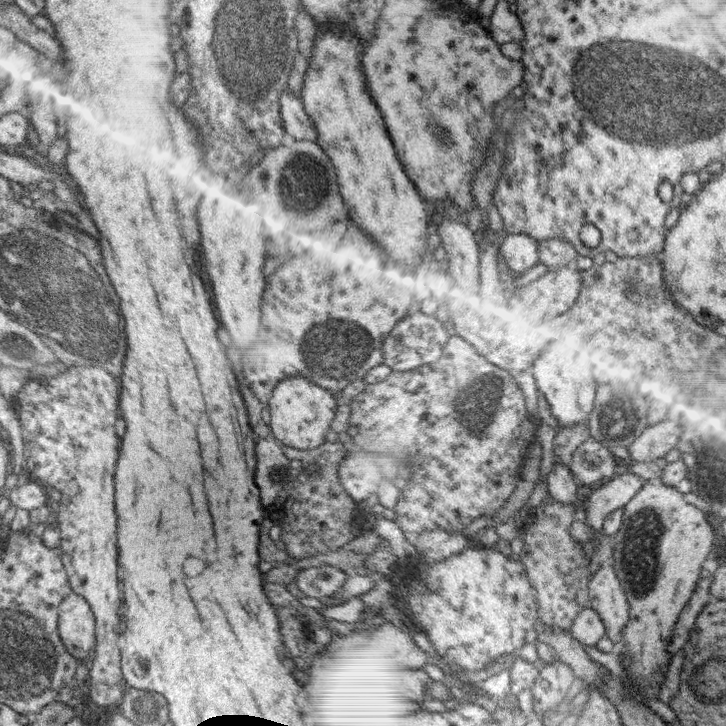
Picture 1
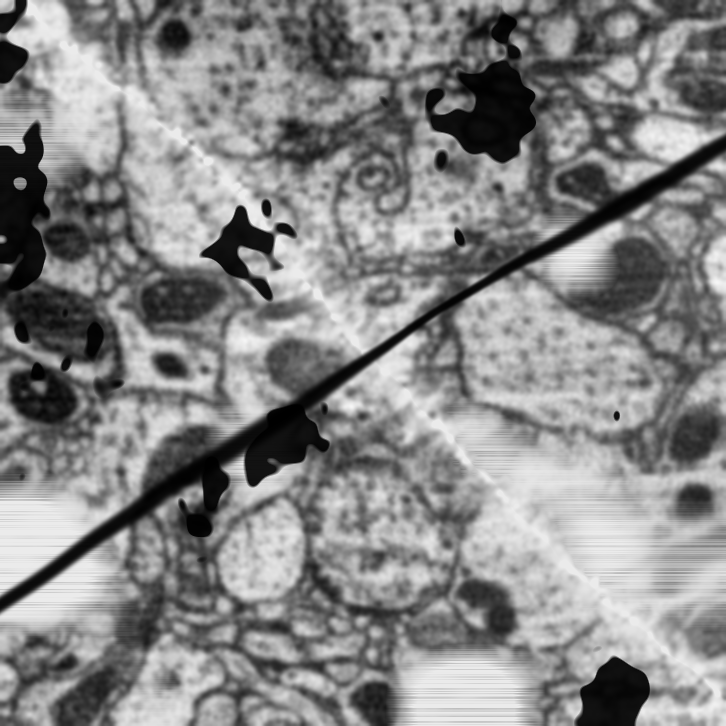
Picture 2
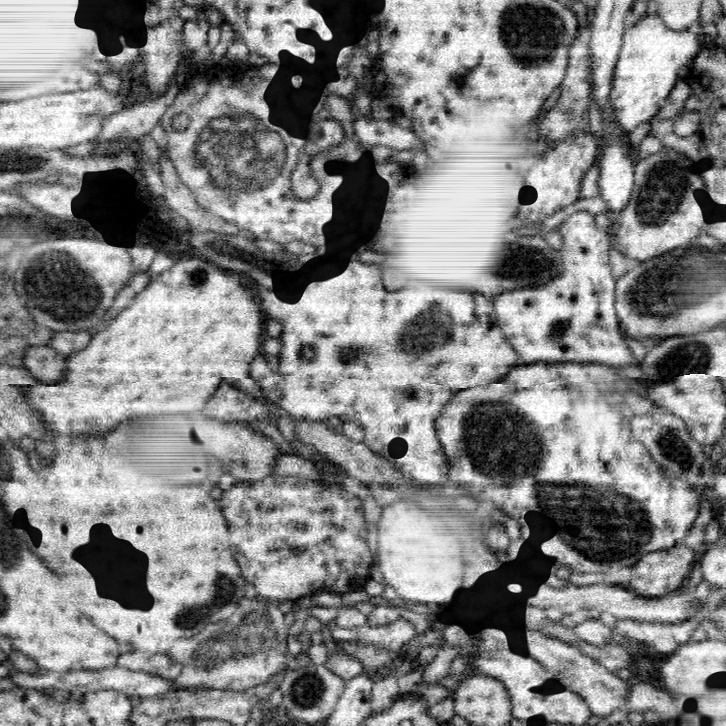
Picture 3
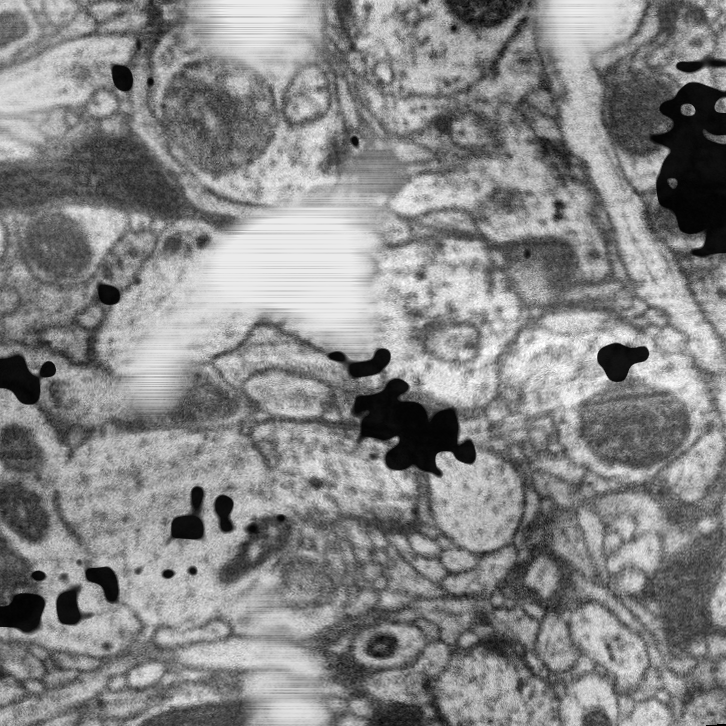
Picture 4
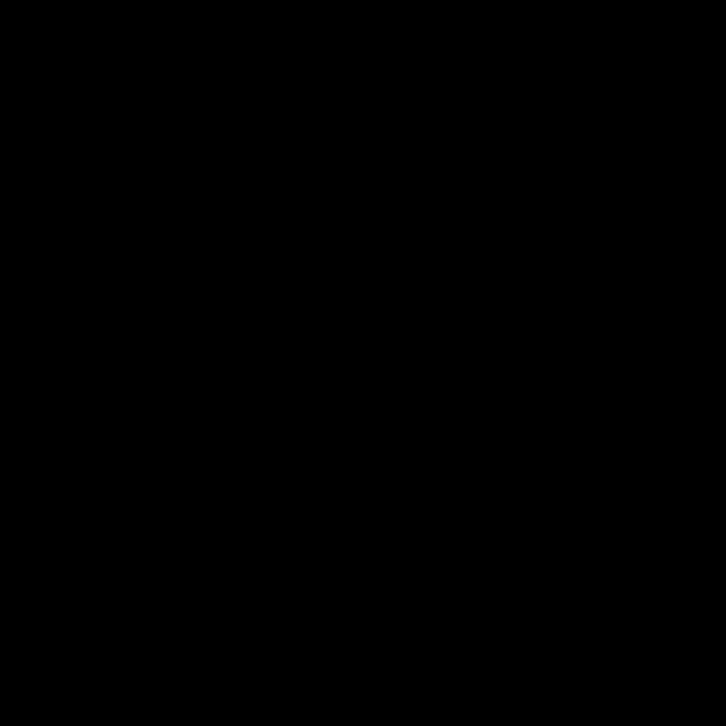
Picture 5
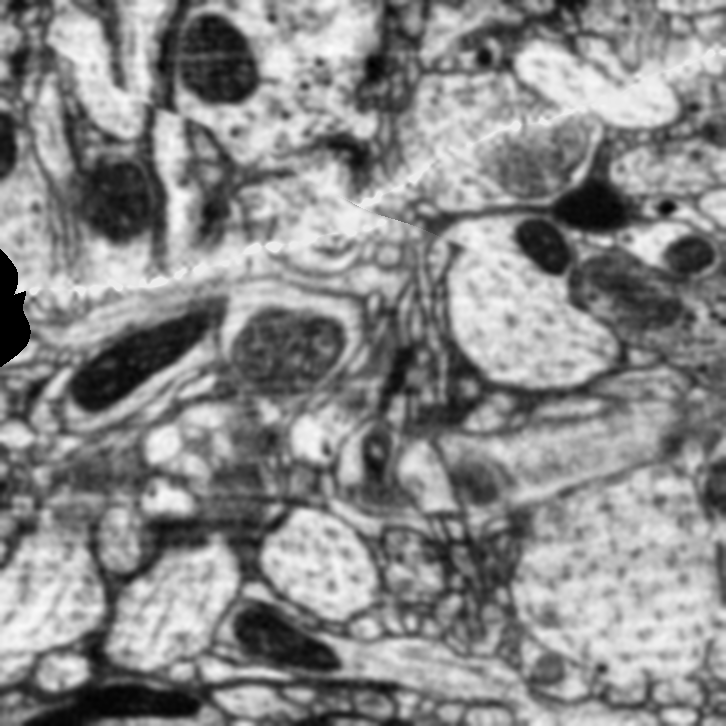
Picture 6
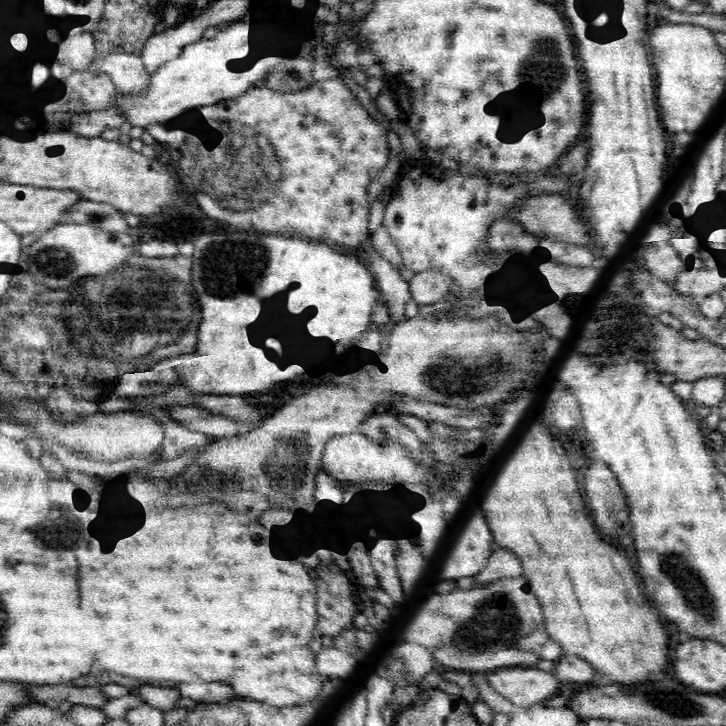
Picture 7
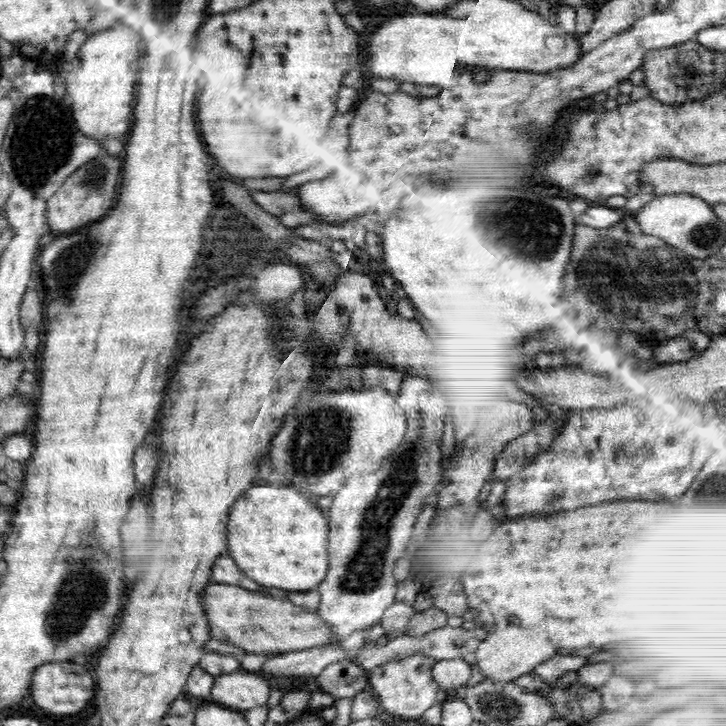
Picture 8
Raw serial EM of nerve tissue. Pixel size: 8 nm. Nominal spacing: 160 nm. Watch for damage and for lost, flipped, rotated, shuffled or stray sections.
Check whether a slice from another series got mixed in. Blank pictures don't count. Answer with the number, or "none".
1

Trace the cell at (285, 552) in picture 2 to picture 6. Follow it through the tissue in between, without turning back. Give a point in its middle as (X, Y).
(321, 562)

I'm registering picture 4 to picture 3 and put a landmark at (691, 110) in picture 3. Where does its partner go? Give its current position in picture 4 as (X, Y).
(657, 43)

